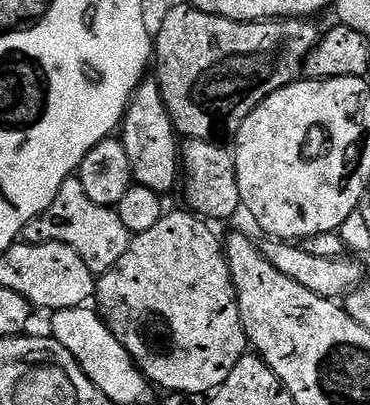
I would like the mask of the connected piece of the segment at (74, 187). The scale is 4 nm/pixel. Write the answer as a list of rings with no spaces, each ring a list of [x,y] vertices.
[[[77,175],[66,179],[63,187],[59,187],[59,195],[51,199],[51,207],[27,223],[23,234],[24,244],[27,245],[46,245],[54,241],[71,247],[71,251],[75,251],[75,255],[79,255],[79,259],[83,259],[95,275],[114,269],[129,250],[130,240],[131,234],[127,227],[123,227],[123,219],[119,219],[116,208],[94,203]]]

